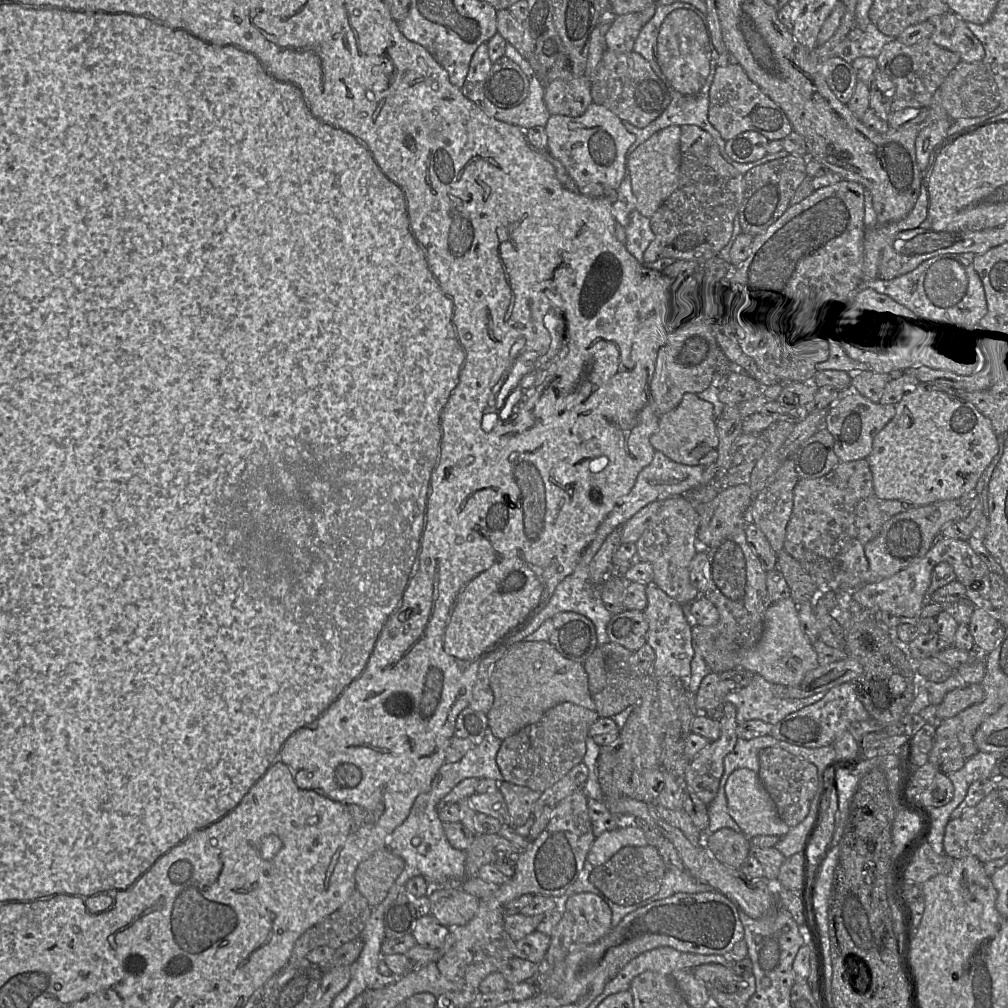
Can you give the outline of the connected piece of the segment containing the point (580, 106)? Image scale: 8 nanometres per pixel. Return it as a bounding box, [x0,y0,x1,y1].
[544,75,593,117]

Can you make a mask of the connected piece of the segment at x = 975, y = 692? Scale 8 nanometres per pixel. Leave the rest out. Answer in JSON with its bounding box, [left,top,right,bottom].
[935,683,984,722]

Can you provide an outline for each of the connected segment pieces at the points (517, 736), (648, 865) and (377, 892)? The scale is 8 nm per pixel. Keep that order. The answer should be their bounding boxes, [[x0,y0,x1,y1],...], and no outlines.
[[496,702,599,792],[590,846,666,906],[356,846,404,907]]

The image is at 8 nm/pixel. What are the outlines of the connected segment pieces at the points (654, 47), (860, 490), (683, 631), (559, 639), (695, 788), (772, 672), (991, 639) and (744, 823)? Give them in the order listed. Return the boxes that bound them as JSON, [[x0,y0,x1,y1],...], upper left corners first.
[[623,2,788,175],[784,458,915,593],[643,584,695,680],[549,612,597,664],[681,703,739,806],[738,597,819,686],[968,607,1006,653],[725,768,790,838]]

